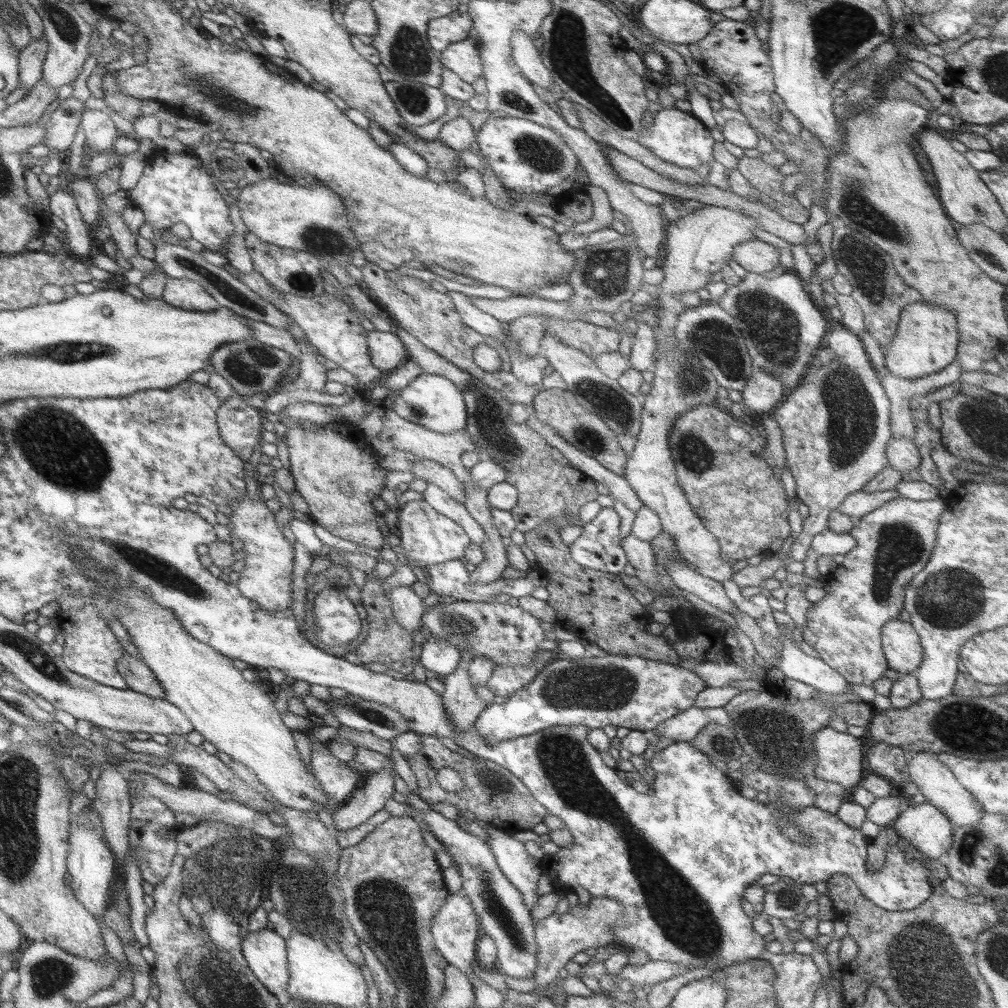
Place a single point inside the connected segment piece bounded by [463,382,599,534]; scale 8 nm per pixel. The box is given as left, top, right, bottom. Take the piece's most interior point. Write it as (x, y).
(548, 487)

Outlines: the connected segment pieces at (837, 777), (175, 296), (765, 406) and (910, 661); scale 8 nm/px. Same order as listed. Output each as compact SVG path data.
M825 726L819 728L813 734L813 752L815 752L815 768L813 768L813 776L831 784L839 784L841 788L851 788L851 786L859 786L861 782L861 740L849 736L847 732L835 732L833 728Z
M167 278L161 300L173 308L187 312L217 312L221 306L211 298L211 294L193 280Z
M755 366L743 388L743 404L751 410L751 414L769 414L783 402L785 394L785 386L775 376Z
M889 620L881 628L881 648L887 666L899 674L911 674L923 660L923 648L917 632L901 620Z

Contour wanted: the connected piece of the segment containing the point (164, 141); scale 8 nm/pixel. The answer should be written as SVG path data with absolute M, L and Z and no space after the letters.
M139 114L133 120L133 134L135 140L151 140L159 152L167 152L167 154L193 154L189 148L183 148L183 144L171 140L171 138L161 138L159 136L159 118L157 116L143 116Z

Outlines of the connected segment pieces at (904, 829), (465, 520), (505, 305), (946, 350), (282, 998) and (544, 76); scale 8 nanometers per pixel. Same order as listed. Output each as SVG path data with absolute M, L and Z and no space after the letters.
M929 802L907 804L893 822L897 836L907 840L913 850L919 850L927 858L937 860L951 846L953 824L939 808Z
M425 480L425 484L427 484L427 488L425 488L425 492L421 492L421 494L423 494L423 500L425 500L435 512L439 512L441 516L457 522L457 524L465 530L465 534L469 536L469 542L471 542L471 544L479 544L479 542L485 538L485 534L483 534L483 530L479 528L479 524L471 518L471 514L465 510L465 506L457 504L455 500L451 500L449 494L443 492L441 488L437 488L433 482L427 482L427 480Z
M473 298L473 306L491 314L499 322L511 324L519 316L529 314L543 314L547 318L557 320L571 320L569 306L563 302L549 302L541 298L509 298L509 300L487 300L487 298Z
M919 300L901 308L897 332L893 340L881 348L883 364L887 372L893 374L895 378L905 378L905 380L921 378L949 366L957 358L957 344L959 344L959 332L955 314L943 306Z
M265 928L247 934L247 938L241 942L241 954L251 974L277 998L279 1006L285 1006L289 1002L285 992L289 980L285 940L273 930Z
M515 30L511 40L509 40L509 46L511 46L511 60L513 60L513 66L517 68L517 72L529 82L529 84L535 84L539 88L545 88L549 90L551 86L551 74L543 68L543 58L539 54L539 50L533 46L531 42L533 38L527 36L527 32L523 30Z

